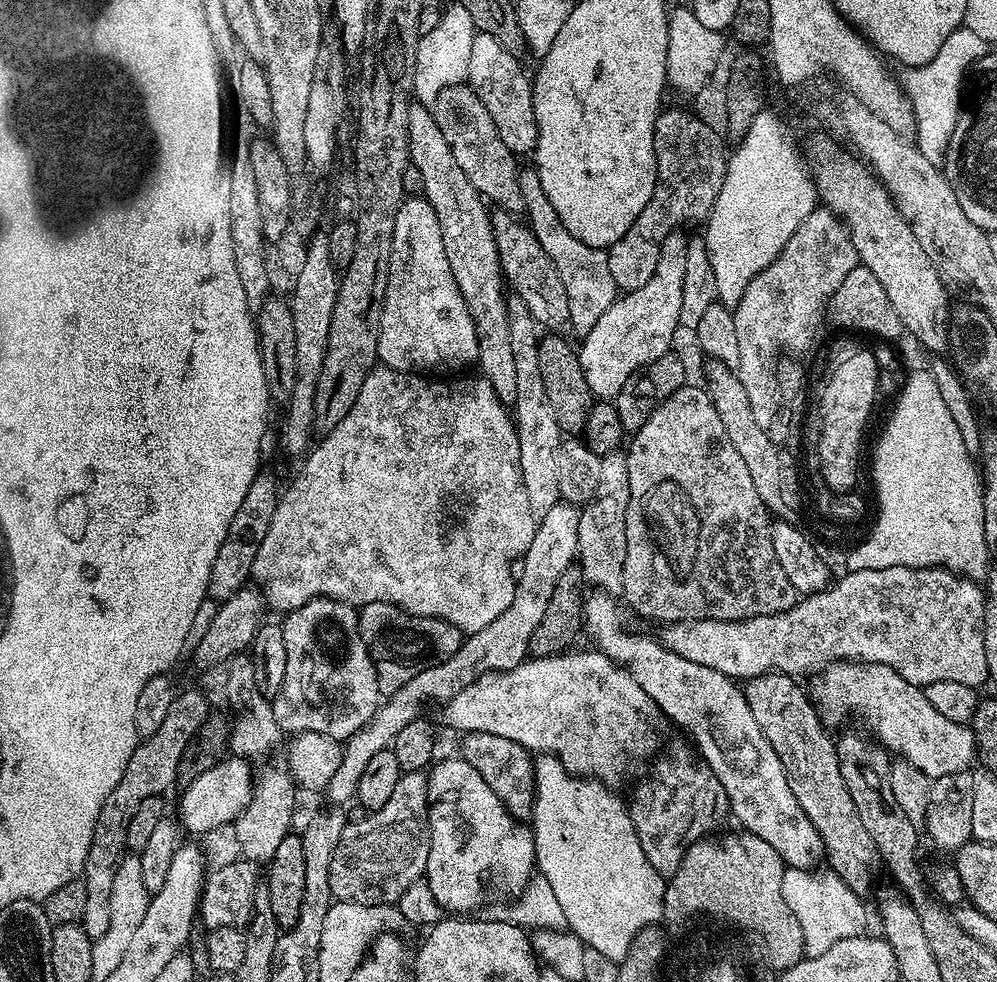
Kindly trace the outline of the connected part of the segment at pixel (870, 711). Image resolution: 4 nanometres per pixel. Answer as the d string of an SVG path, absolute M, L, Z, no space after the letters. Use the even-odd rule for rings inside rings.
M839 660L815 677L814 703L825 725L840 724L847 716L861 716L863 727L880 741L893 757L909 760L929 778L969 771L977 759L976 735L971 727L938 714L930 706L923 687L906 682L890 666Z

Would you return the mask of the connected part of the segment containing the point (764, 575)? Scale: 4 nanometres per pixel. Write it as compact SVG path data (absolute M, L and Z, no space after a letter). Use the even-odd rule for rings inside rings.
M692 382L674 390L646 418L646 426L631 437L632 445L626 448L628 465L630 466L630 506L626 506L626 562L622 570L624 591L622 600L629 609L633 608L640 616L650 620L745 620L766 614L778 614L793 608L798 599L796 587L786 578L786 570L776 561L772 545L772 524L770 513L762 502L762 494L758 494L750 470L742 459L742 454L734 450L734 442L726 435L726 426L722 426L722 418L718 418L718 410L714 410L714 402L708 397L703 387L695 388Z

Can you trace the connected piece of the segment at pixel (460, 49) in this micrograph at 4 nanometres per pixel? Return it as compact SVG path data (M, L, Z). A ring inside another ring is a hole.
M459 2L449 3L440 16L434 30L423 33L418 42L416 62L415 97L422 102L435 102L438 94L455 84L463 84L468 78L470 66L470 46L474 29L470 22L470 13Z

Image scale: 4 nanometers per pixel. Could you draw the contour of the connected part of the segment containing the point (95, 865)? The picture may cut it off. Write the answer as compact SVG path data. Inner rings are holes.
M188 692L185 696L184 693L177 695L170 714L166 714L166 722L162 722L162 726L158 726L152 736L137 743L134 754L122 774L122 782L118 782L110 798L106 798L96 819L82 873L86 882L86 906L82 923L92 941L102 938L110 927L110 896L113 893L114 876L119 864L129 851L126 830L130 830L130 818L134 818L138 806L142 806L146 798L167 793L167 788L172 783L177 783L182 758L200 733L201 726L208 721L209 715L208 700L202 693Z

